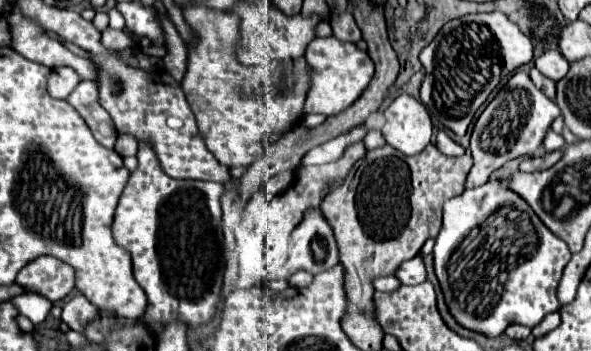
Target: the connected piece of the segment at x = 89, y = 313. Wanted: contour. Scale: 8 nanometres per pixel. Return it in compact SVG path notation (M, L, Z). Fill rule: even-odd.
M77 294L77 296L73 296L73 298L63 306L61 320L63 320L65 324L69 324L71 330L83 332L85 326L87 326L95 316L99 316L99 310L97 310L83 294Z

